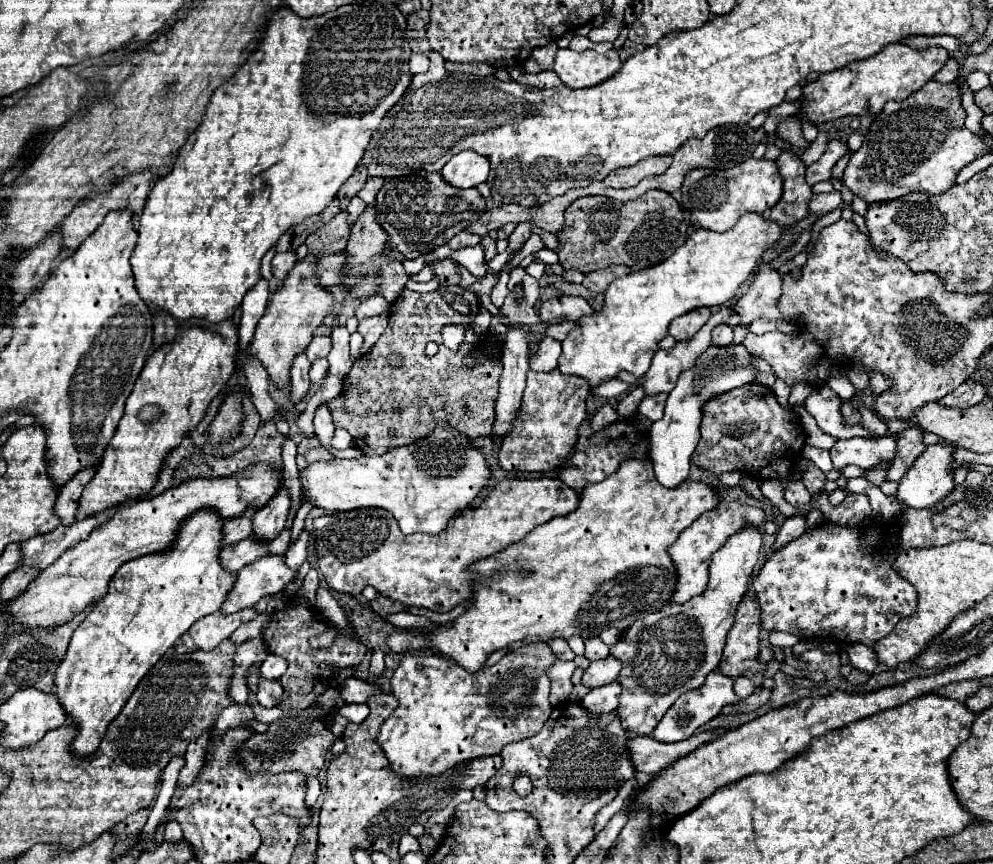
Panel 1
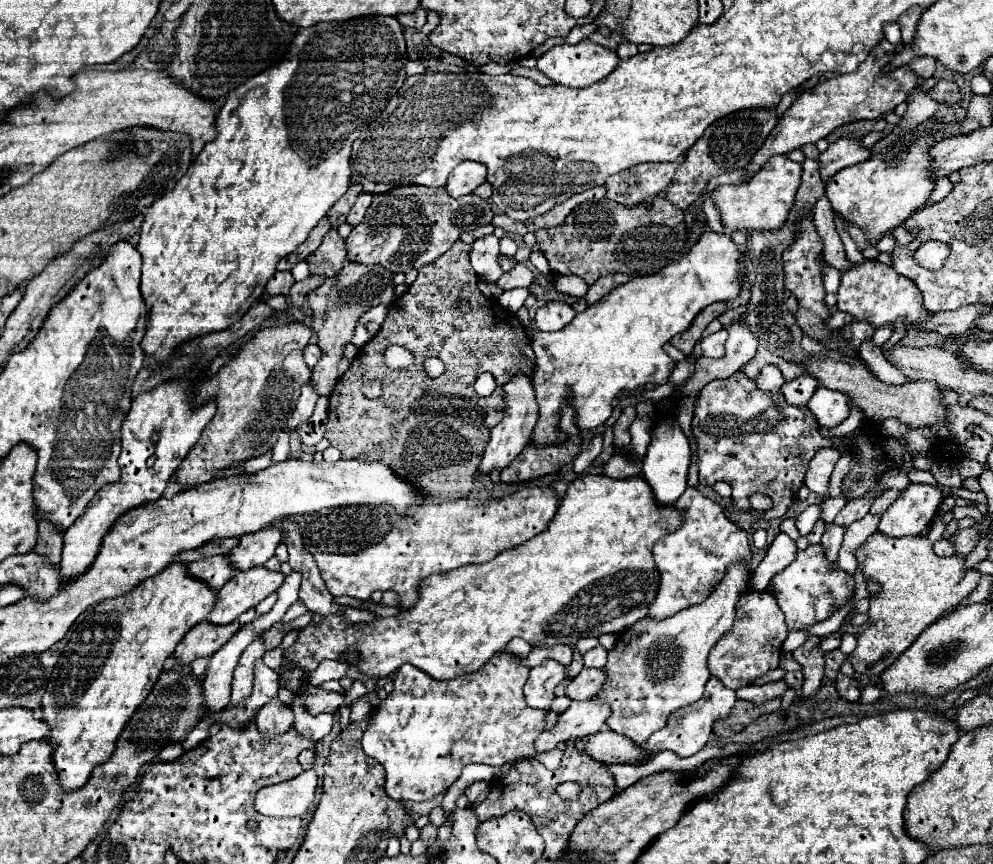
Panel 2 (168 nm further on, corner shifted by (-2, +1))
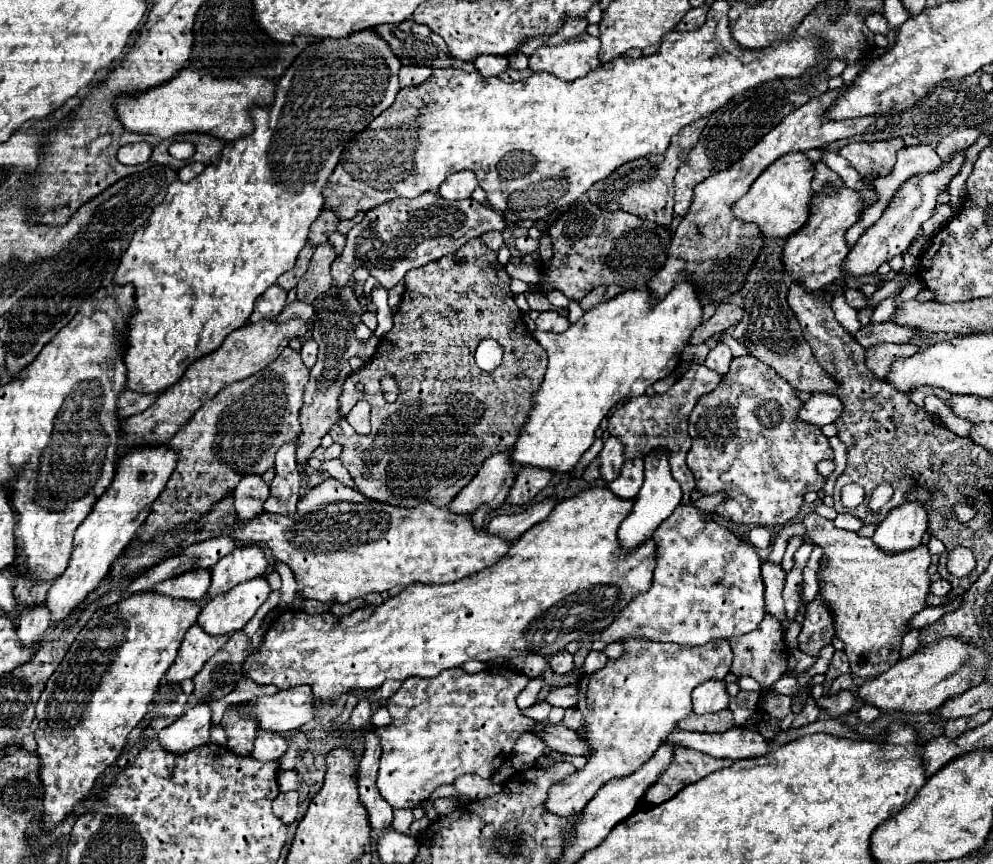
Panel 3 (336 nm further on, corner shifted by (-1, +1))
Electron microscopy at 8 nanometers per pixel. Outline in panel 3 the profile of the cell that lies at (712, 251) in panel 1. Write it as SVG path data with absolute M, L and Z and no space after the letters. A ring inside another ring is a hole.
M687 274L679 276L679 284L663 298L659 304L651 306L649 292L625 292L617 298L597 304L593 310L585 312L567 332L553 334L535 330L533 336L547 350L549 366L539 390L533 394L533 408L527 422L519 430L519 438L511 448L511 462L517 466L533 466L551 472L565 474L575 468L579 458L589 450L595 440L595 430L607 412L621 400L629 400L645 394L649 386L657 380L675 372L681 362L681 352L691 340L693 330L701 324L703 306L697 300L695 288L687 280Z

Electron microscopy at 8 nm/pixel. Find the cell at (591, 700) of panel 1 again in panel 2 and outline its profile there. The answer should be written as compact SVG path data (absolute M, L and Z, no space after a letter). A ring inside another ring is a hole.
M574 700L566 712L560 714L558 724L546 730L536 740L536 752L556 748L558 742L570 740L572 736L588 736L602 730L610 716L610 704L604 700Z

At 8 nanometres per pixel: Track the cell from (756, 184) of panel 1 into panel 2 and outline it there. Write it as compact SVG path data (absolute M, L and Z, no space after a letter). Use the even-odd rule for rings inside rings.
M772 156L750 180L738 186L730 186L730 184L716 186L712 190L712 200L720 212L724 228L728 232L780 228L786 222L790 208L794 206L794 198L800 186L800 176L802 176L802 164L792 162L786 156Z

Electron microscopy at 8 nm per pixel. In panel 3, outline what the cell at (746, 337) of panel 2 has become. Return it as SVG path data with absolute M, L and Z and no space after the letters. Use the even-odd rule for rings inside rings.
M691 364L689 370L665 394L655 394L655 396L643 394L639 398L631 398L627 404L615 410L615 414L607 424L607 430L625 446L625 460L635 460L635 458L647 456L653 448L663 448L669 456L671 476L681 484L681 490L683 492L695 490L695 480L691 476L691 470L685 464L685 456L691 448L691 438L687 434L687 418L695 402L703 394L709 394L711 390L715 390L719 382L721 382L721 376L717 372L711 372L709 368L699 368L699 364Z

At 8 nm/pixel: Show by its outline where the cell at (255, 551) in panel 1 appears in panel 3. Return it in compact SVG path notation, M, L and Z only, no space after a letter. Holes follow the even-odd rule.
M199 568L199 570L185 572L177 578L159 582L151 590L157 592L157 594L163 594L163 596L181 598L181 600L203 600L205 594L207 594L207 588L211 584L209 580L211 580L209 570Z

